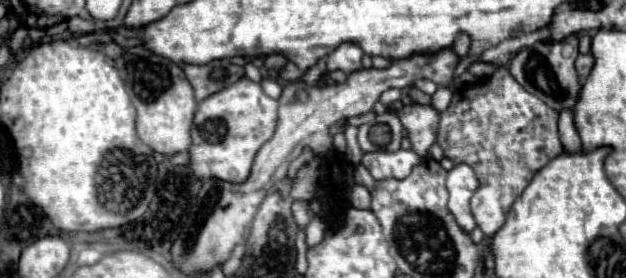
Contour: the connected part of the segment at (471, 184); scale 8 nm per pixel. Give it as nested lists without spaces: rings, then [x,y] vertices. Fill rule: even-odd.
[[[466,164],[454,166],[454,170],[448,172],[446,188],[450,194],[448,210],[454,214],[458,226],[470,234],[476,228],[476,222],[470,212],[470,198],[478,188],[478,178],[476,178],[474,170]]]

